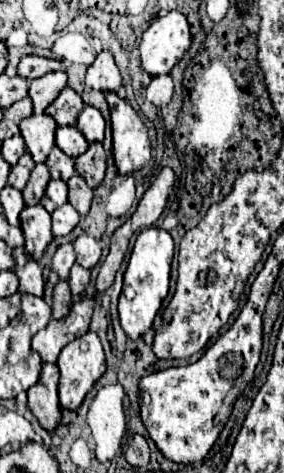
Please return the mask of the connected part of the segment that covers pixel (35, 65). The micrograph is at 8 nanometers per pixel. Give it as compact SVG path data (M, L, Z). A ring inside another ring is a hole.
M25 56L25 58L21 58L19 68L17 68L19 76L23 76L27 80L45 76L47 72L53 72L53 70L63 70L63 64L59 60L39 58L39 56Z

